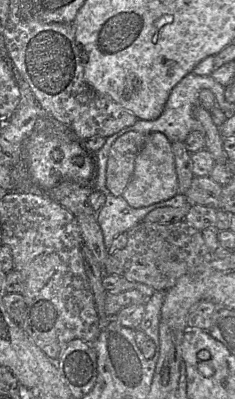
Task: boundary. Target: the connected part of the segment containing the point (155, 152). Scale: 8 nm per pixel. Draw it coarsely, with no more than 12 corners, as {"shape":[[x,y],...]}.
{"shape":[[150,133],[121,197],[131,208],[178,194],[171,142]]}

